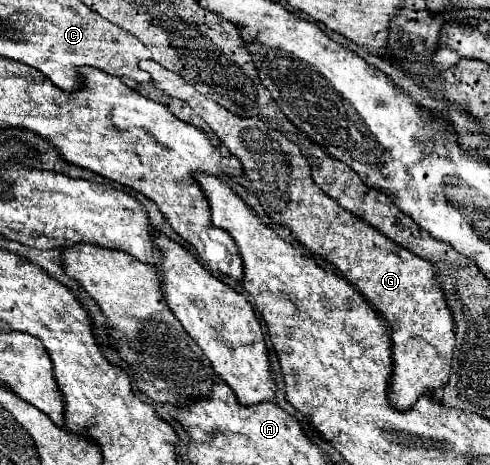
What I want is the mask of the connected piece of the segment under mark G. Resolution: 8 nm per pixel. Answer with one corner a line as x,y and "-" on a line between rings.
141,60
139,68
151,74
151,82
165,96
187,102
203,118
229,152
241,162
245,178
255,188
263,210
273,224
291,230
293,238
307,252
329,262
335,272
353,284
359,294
383,316
391,328
391,386
387,400
397,410
409,410
419,396
441,388
449,380
451,354
455,346
453,318
445,304
441,286
435,282
435,266
411,254
399,244
387,240
367,222
343,210
337,202
321,192
311,180
311,168
299,146
281,132
271,130
259,118
239,118
201,96
181,76
169,72
155,60

